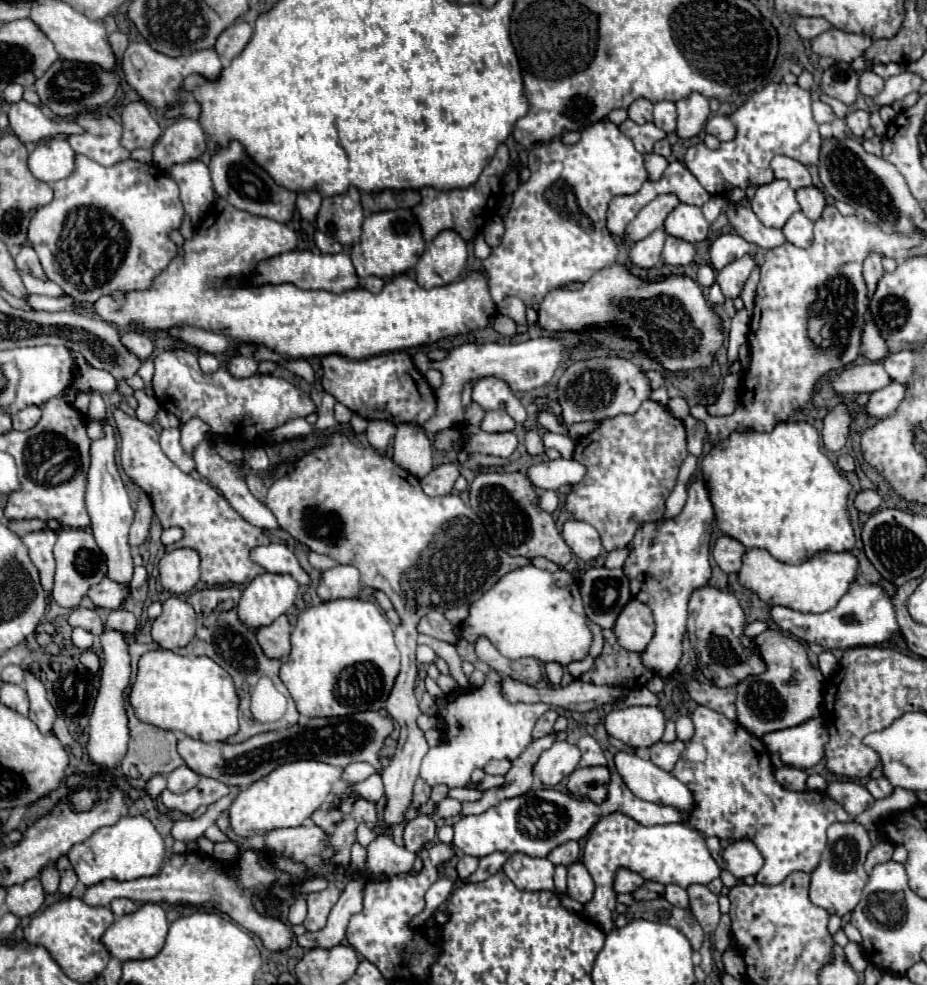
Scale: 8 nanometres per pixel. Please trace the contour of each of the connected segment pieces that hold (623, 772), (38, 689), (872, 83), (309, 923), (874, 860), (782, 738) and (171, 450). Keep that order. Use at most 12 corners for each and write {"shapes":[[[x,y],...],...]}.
{"shapes":[[[626,752],[614,756],[642,800],[688,812],[692,792],[670,772]],[[32,674],[24,676],[30,720],[52,732],[56,712]],[[874,72],[860,74],[860,92],[874,98],[882,92],[884,80]],[[334,882],[308,894],[308,916],[302,926],[310,932],[324,928],[332,904],[340,898]],[[888,842],[878,844],[868,852],[864,864],[866,872],[872,874],[876,864],[892,858],[894,846]],[[820,716],[762,736],[786,766],[810,770],[824,758]],[[176,428],[160,432],[164,454],[182,470],[192,472],[194,460],[180,444]]]}

